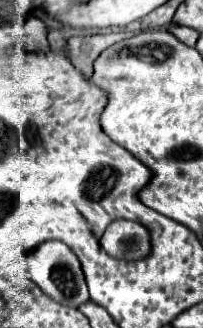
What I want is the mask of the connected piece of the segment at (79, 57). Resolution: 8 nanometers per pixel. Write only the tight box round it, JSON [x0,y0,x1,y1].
[66,33,132,79]

